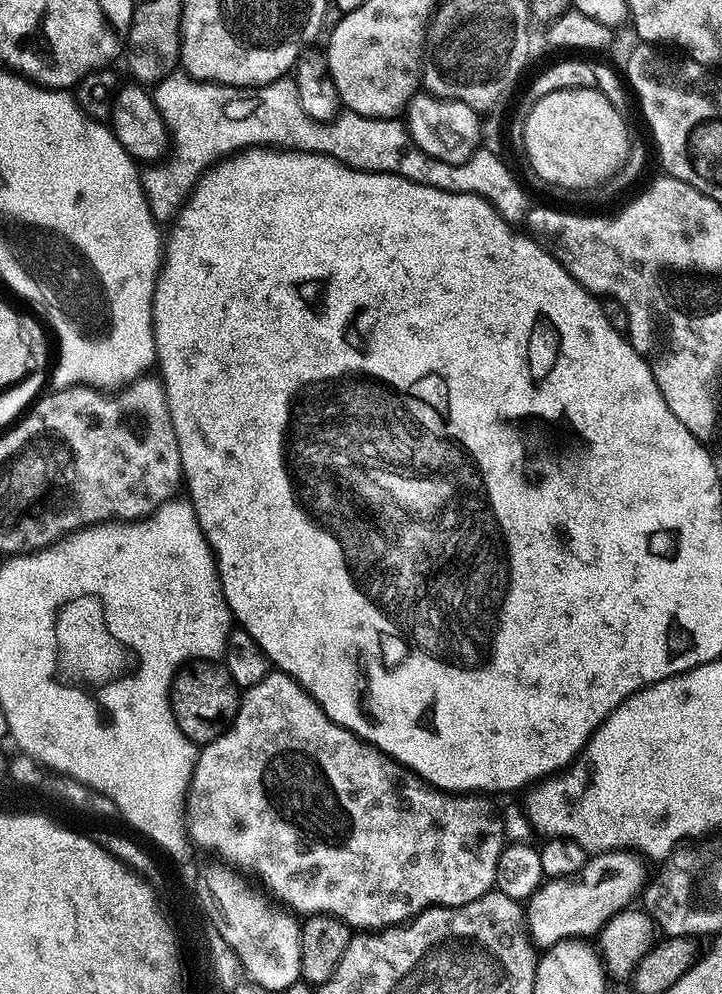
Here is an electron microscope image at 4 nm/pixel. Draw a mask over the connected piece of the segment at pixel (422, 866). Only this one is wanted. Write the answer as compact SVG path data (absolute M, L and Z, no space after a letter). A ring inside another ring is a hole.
M272 670L266 678L262 678L262 682L258 682L258 686L247 689L241 695L240 709L236 711L228 729L199 749L196 768L192 771L192 781L188 783L188 794L184 802L184 826L188 839L197 849L217 852L226 863L233 864L236 867L233 869L241 873L253 872L285 904L285 909L296 914L301 912L300 916L304 918L337 916L353 930L383 930L395 928L428 908L462 906L493 891L500 853L504 851L506 841L500 812L488 800L491 799L480 794L453 794L425 784L397 760L390 759L385 752L379 752L350 730L338 726L298 681L284 672Z

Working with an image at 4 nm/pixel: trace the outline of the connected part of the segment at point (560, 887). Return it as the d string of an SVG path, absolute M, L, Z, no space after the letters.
M626 850L602 852L587 860L584 869L575 876L552 878L541 884L540 889L526 901L526 927L536 948L543 950L563 940L595 937L611 916L627 909L633 903L632 898L641 895L646 875L644 876L644 868L640 863L641 859L637 855Z

